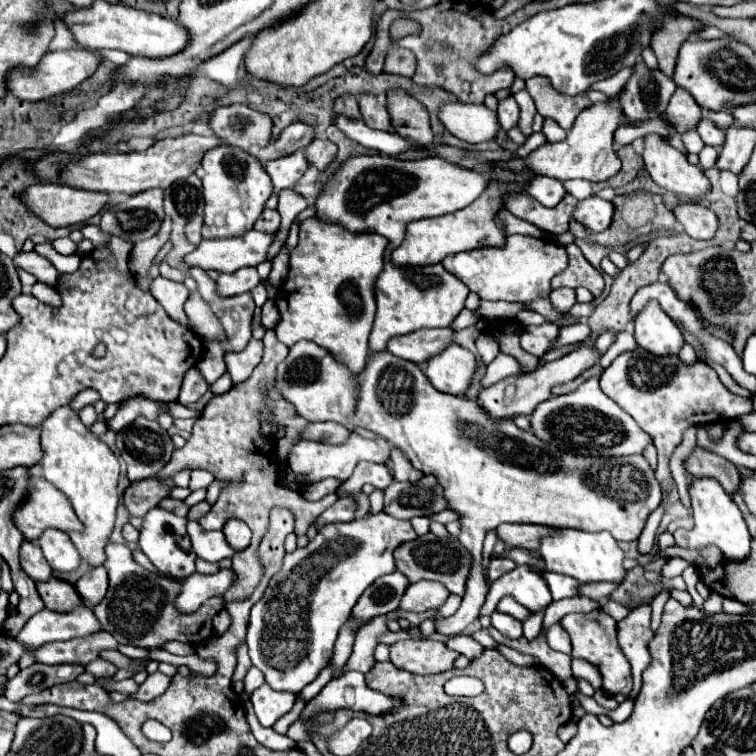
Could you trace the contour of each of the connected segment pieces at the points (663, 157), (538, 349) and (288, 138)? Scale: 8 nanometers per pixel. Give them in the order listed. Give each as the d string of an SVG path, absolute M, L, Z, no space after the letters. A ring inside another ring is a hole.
M657 133L643 137L643 161L651 179L677 195L701 197L711 189L709 179L697 165L691 165L685 153L677 151Z
M539 325L539 327L525 327L521 335L521 345L527 353L535 357L543 357L559 337L557 325Z
M295 121L291 123L289 127L285 127L277 139L273 139L267 147L263 147L259 151L259 161L261 163L267 163L267 161L273 161L273 159L279 159L279 157L285 157L285 155L291 155L295 153L297 149L303 149L307 147L311 141L313 141L315 133L313 133L313 127L301 123L301 121Z

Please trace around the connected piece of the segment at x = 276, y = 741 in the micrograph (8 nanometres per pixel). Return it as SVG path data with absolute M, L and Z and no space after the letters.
M250 701L245 702L245 712L247 721L249 721L249 725L251 725L251 731L253 731L255 739L257 739L261 745L265 745L265 747L269 747L269 749L279 749L279 751L293 749L293 747L297 745L297 743L295 743L293 739L289 739L287 735L279 735L279 733L275 733L273 729L267 729L267 727L259 725Z

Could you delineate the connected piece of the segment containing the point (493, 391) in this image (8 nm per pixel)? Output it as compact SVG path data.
M583 345L577 351L557 359L557 361L549 361L545 365L541 365L539 369L535 369L533 373L523 373L523 375L513 375L509 379L503 379L487 389L483 389L477 395L477 403L481 409L485 409L491 419L513 419L517 415L531 415L535 411L535 405L539 405L541 401L551 397L551 387L559 385L559 383L567 383L571 379L575 379L583 369L595 365L601 357L595 353L593 345Z

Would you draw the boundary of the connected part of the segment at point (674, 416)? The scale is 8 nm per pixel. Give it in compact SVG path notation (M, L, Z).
M633 349L621 353L611 367L601 375L601 389L611 397L625 413L629 413L637 425L647 431L653 439L653 445L659 453L657 479L661 487L667 487L671 479L669 457L673 449L681 443L681 435L687 427L697 423L715 423L731 421L735 417L747 415L753 411L751 399L733 395L717 377L717 373L707 367L703 361L685 365L679 355L673 357L655 357L645 349Z

